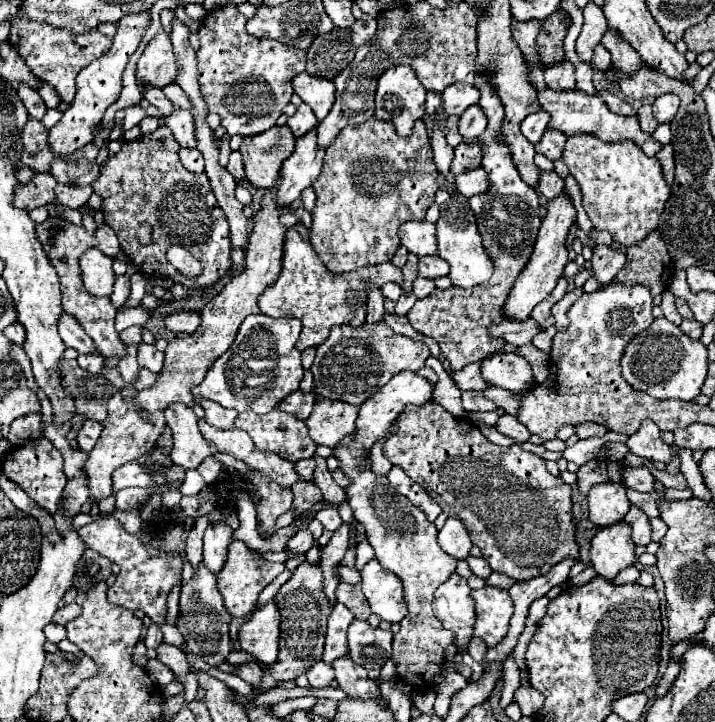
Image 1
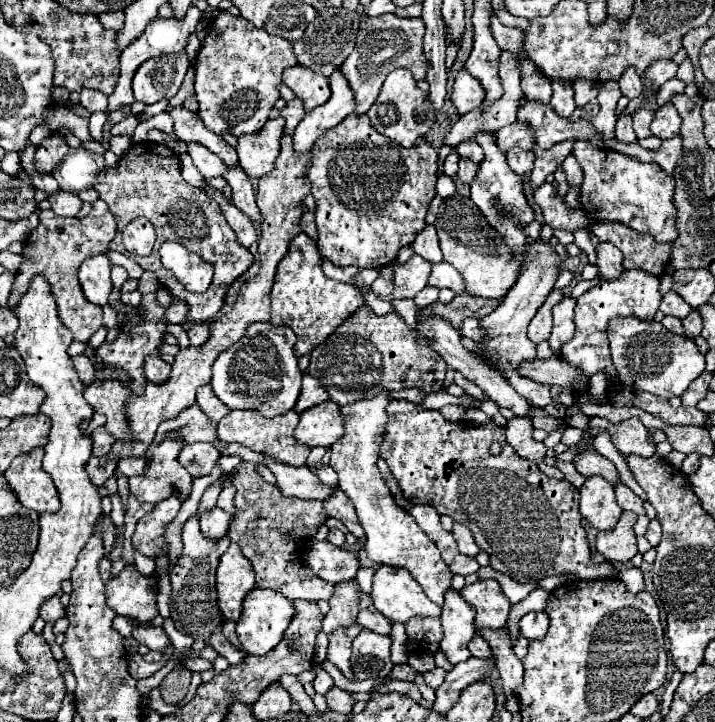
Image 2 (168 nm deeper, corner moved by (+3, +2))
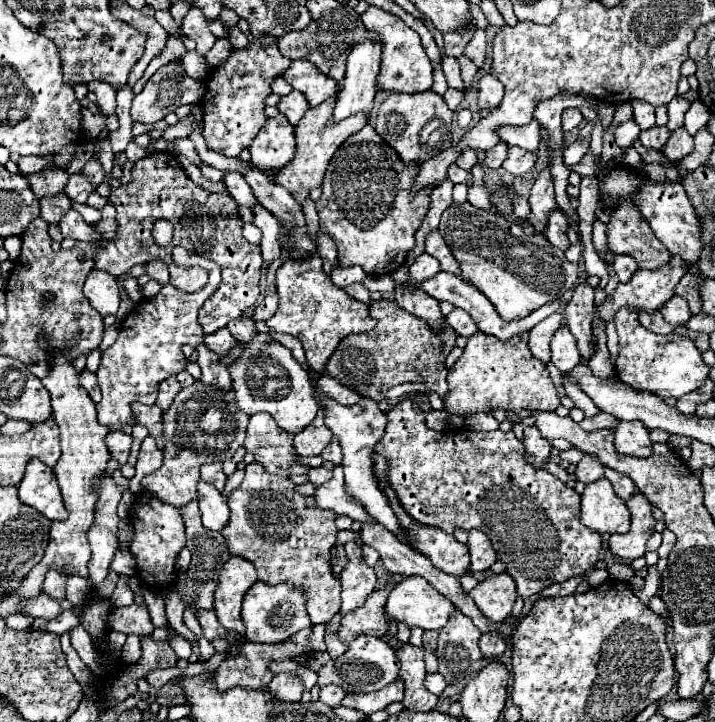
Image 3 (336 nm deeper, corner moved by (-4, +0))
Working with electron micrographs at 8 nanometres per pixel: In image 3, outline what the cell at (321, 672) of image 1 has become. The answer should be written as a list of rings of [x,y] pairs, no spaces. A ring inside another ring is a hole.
[[[327,684],[327,686],[323,686],[323,688],[321,688],[321,700],[323,700],[327,706],[339,706],[343,696],[345,696],[345,692],[343,692],[343,688],[341,688],[341,686]]]

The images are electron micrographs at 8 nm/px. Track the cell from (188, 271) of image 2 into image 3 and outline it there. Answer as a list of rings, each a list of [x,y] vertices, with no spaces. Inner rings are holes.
[[[183,248],[173,250],[173,262],[185,268],[203,266],[209,272],[209,282],[203,290],[193,294],[187,294],[173,286],[163,286],[157,296],[137,304],[121,323],[117,342],[103,352],[101,364],[97,368],[97,380],[103,392],[103,398],[97,404],[97,414],[99,422],[109,426],[111,430],[135,422],[131,416],[133,402],[155,404],[159,382],[163,378],[175,376],[185,368],[185,356],[181,352],[183,344],[203,342],[203,328],[199,326],[197,312],[203,306],[203,302],[219,288],[221,270],[211,260],[195,256]]]

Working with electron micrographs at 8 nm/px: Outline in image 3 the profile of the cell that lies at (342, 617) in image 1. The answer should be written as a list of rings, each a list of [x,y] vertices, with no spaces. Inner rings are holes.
[[[351,540],[345,544],[345,552],[347,552],[349,562],[339,576],[339,580],[341,580],[341,610],[339,610],[339,614],[341,616],[359,608],[367,600],[367,596],[375,590],[375,584],[377,584],[373,568],[369,568],[361,560],[361,544]]]

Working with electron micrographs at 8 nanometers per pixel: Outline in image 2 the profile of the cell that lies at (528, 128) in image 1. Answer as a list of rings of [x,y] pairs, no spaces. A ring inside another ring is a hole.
[[[510,124],[508,128],[500,128],[500,132],[496,132],[496,144],[500,146],[500,150],[510,150],[512,146],[520,146],[522,150],[532,150],[532,132],[528,132],[528,128],[520,128],[520,124]]]

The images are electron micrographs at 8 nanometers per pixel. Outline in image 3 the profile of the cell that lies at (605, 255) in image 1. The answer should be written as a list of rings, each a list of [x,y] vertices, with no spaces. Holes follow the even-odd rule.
[[[617,254],[615,260],[613,260],[613,266],[615,266],[619,282],[627,282],[633,276],[633,272],[637,270],[637,262],[631,256],[625,256],[625,254]]]

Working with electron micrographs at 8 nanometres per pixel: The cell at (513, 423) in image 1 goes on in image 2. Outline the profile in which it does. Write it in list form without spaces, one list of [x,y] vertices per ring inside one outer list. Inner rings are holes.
[[[512,418],[506,426],[506,442],[514,448],[520,458],[530,460],[532,464],[540,464],[546,456],[544,442],[536,442],[532,438],[532,420],[530,418]]]

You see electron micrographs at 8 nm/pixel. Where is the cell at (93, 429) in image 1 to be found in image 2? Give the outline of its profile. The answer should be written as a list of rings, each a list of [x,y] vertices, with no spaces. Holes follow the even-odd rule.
[[[96,428],[92,432],[92,440],[94,440],[94,446],[92,446],[94,456],[106,456],[116,442],[116,438],[106,428]]]

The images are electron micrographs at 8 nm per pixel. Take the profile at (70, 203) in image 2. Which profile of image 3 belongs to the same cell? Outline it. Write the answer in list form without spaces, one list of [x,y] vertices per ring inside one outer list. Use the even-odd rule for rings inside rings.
[[[73,208],[61,218],[59,228],[63,236],[73,238],[73,240],[93,240],[93,242],[97,240],[97,234],[93,232],[93,228],[87,222],[83,222],[81,214]]]

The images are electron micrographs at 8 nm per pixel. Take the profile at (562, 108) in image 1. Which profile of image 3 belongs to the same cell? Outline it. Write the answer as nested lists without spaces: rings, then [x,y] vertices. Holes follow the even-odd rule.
[[[531,120],[527,126],[501,126],[499,138],[505,144],[537,152],[541,146],[541,124],[537,120]]]

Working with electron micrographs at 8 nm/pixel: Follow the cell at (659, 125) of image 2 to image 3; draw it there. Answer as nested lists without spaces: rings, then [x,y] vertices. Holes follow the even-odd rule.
[[[683,126],[677,128],[677,130],[673,130],[671,138],[667,140],[667,146],[663,146],[663,154],[669,160],[681,160],[691,150],[693,150],[693,138],[689,136],[689,132]]]

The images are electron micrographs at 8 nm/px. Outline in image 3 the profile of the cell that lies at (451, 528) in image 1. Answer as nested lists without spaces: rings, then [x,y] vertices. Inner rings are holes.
[[[469,530],[467,546],[469,546],[469,554],[471,554],[471,570],[473,572],[489,570],[491,564],[497,560],[489,538],[481,530]]]

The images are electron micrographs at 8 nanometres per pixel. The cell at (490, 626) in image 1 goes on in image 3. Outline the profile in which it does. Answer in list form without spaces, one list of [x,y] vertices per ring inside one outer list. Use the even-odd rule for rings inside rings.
[[[495,574],[479,582],[469,592],[469,596],[475,600],[475,604],[487,618],[491,618],[493,622],[503,622],[511,616],[517,588],[509,574]]]

